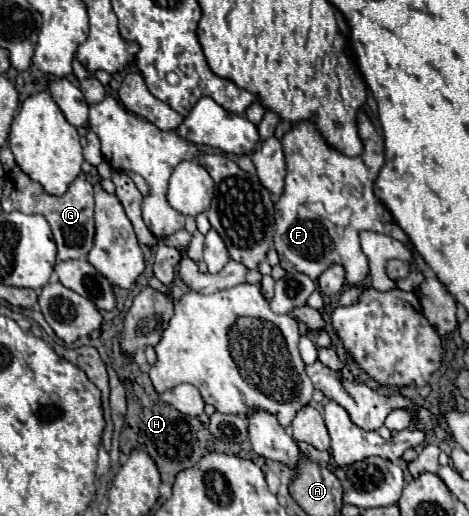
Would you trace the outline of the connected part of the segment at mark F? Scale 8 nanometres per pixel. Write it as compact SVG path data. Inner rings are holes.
M364 109L358 111L356 125L358 137L364 145L364 151L356 157L346 157L338 149L328 145L328 141L320 135L314 123L308 121L296 123L294 129L282 137L288 173L284 179L284 193L280 195L274 213L274 245L278 249L280 265L284 267L284 271L300 271L312 281L316 281L332 263L340 263L346 269L346 281L350 285L360 285L368 275L368 257L360 249L360 231L384 233L410 247L406 233L398 227L384 203L380 203L380 199L374 195L374 181L384 165L384 141L376 133ZM322 191L336 191L336 203L340 203L338 191L354 191L354 207L352 203L344 201L350 209L338 211L348 217L342 217L334 223L310 211L308 203L322 201Z

